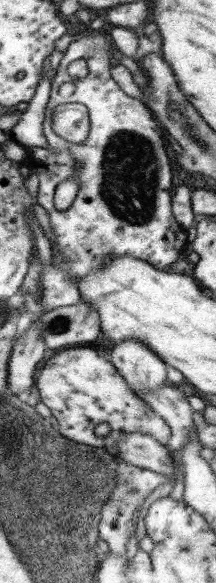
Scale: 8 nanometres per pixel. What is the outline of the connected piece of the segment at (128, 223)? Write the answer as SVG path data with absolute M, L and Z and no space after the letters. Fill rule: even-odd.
M88 27L82 34L82 39L73 41L64 52L64 58L50 82L51 94L43 119L43 134L51 149L23 146L27 150L27 156L21 164L29 166L31 172L37 174L39 178L37 202L49 214L52 236L56 238L54 244L60 250L60 253L52 250L54 262L60 270L64 270L72 278L94 273L109 259L123 255L144 260L155 269L163 271L173 262L182 262L186 245L193 234L182 227L172 213L173 160L169 157L169 149L166 148L168 147L166 132L154 119L143 99L127 95L111 77L109 42L105 34ZM80 58L87 62L89 72L85 78L76 79L67 73L67 66ZM63 103L81 103L88 108L90 131L85 142L71 143L53 132L51 128L53 109ZM75 160L83 164L81 170L74 170ZM63 180L75 180L78 182L79 190L71 206L65 211L58 211L53 205L53 195L56 186Z

